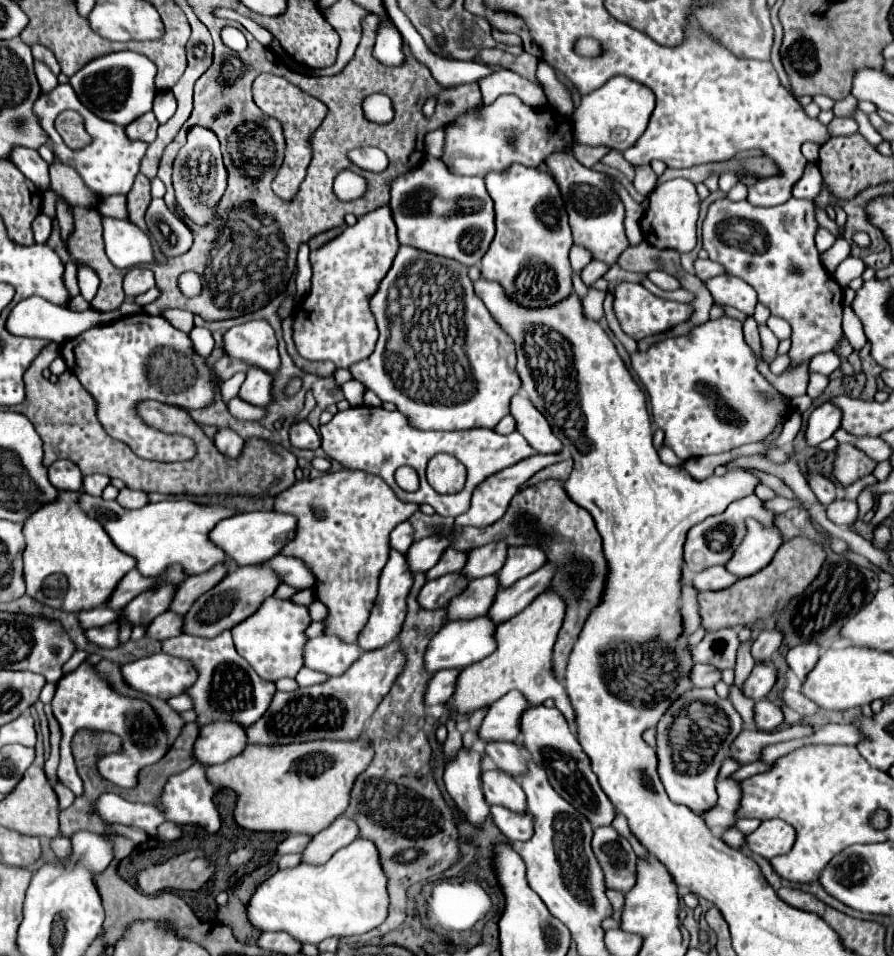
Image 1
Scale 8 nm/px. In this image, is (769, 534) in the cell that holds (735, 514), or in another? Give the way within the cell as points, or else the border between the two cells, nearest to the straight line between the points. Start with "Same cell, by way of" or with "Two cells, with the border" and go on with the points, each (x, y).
Two cells, with the border (725, 565), (732, 558), (734, 551), (737, 550), (744, 535), (746, 535), (746, 519), (754, 518), (763, 524), (775, 524)

